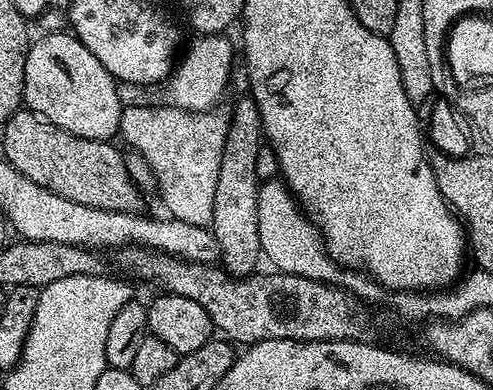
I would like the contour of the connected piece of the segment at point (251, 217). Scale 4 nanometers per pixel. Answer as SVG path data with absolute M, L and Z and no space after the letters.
M249 95L235 101L229 112L225 147L221 151L221 167L217 171L217 195L213 195L212 235L217 239L222 268L233 277L249 277L260 268L263 257L259 226L259 187L257 151L265 148L261 111Z

